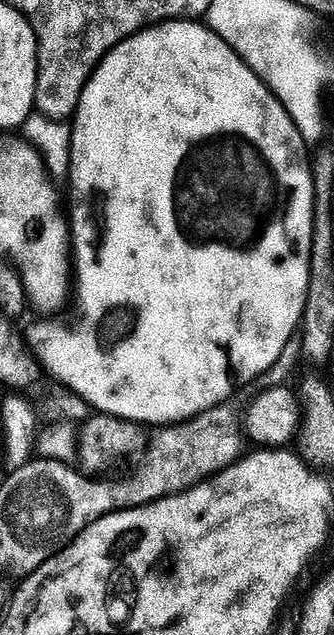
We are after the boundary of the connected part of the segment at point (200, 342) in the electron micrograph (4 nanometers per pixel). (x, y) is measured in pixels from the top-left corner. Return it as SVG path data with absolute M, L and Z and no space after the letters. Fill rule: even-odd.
M167 21L152 27L147 27L138 34L125 39L120 45L113 47L103 57L102 62L94 69L94 74L86 82L82 89L82 96L78 102L78 110L72 116L71 153L70 153L70 209L68 208L68 220L70 234L72 236L72 263L76 268L76 291L78 287L78 303L82 306L82 316L78 324L71 329L70 335L58 335L58 327L54 321L38 321L26 331L25 346L32 352L33 358L51 375L54 381L70 388L89 403L95 412L104 415L114 415L117 419L127 419L129 423L147 425L169 425L172 423L184 423L204 414L214 407L227 402L238 391L240 385L250 383L258 375L263 374L272 364L283 358L286 346L290 338L295 338L302 322L302 314L306 308L308 297L308 281L310 280L310 254L312 253L312 229L314 228L314 173L306 167L306 151L308 145L302 139L302 134L296 129L292 117L284 109L282 102L270 92L269 87L262 82L258 74L246 64L241 57L226 44L218 34L210 30L209 26L198 21Z

